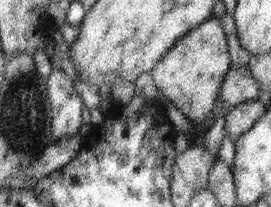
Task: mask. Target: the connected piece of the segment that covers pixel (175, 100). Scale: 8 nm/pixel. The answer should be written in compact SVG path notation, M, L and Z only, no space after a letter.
M212 17L181 37L162 58L161 63L151 70L151 75L156 89L163 91L163 95L169 100L170 106L175 105L188 117L190 122L202 125L213 115L214 108L217 108L222 84L224 84L225 77L232 68L232 57L228 51L228 35L226 35L220 19Z

